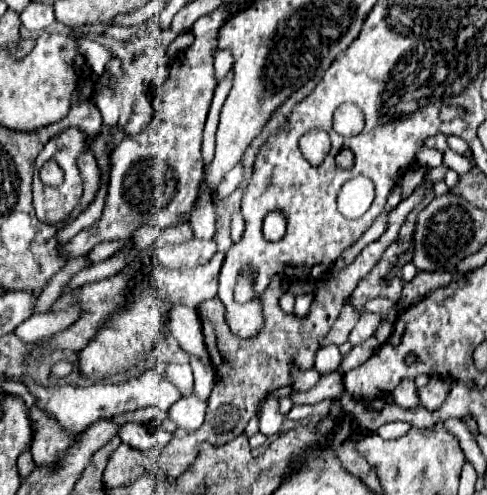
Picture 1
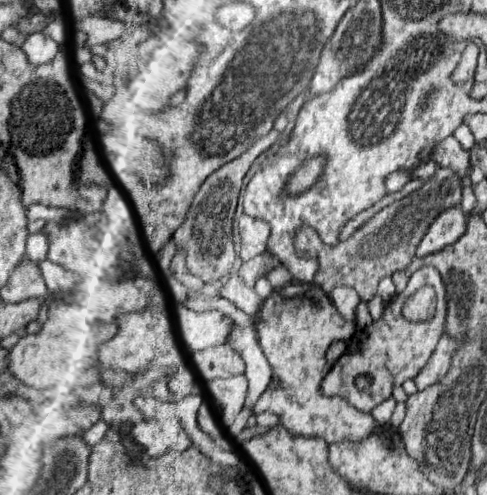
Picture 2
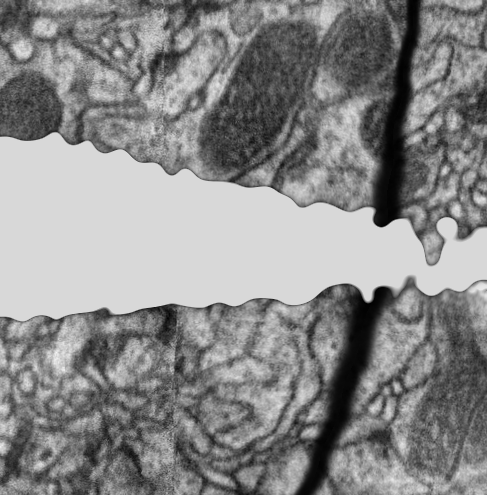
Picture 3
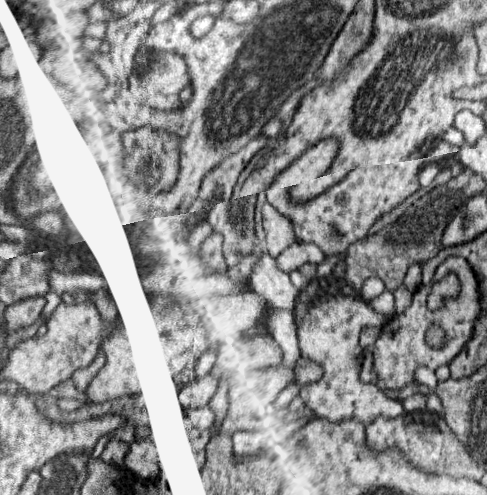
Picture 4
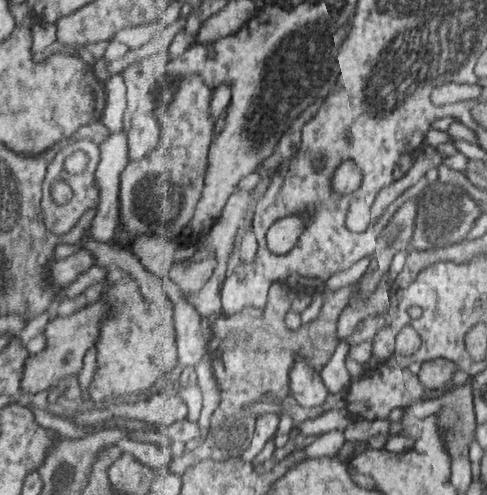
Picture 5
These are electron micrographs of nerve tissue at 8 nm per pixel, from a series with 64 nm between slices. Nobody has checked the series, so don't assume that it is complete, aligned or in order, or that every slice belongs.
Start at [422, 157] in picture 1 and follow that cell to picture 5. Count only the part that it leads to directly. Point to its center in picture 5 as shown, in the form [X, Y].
[436, 138]

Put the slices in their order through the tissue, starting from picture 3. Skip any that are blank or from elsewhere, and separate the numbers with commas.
3, 2, 4, 5, 1

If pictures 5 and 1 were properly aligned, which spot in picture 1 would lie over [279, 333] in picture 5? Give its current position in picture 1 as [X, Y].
[274, 316]

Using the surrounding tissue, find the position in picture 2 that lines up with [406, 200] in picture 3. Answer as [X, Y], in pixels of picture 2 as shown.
[446, 206]

